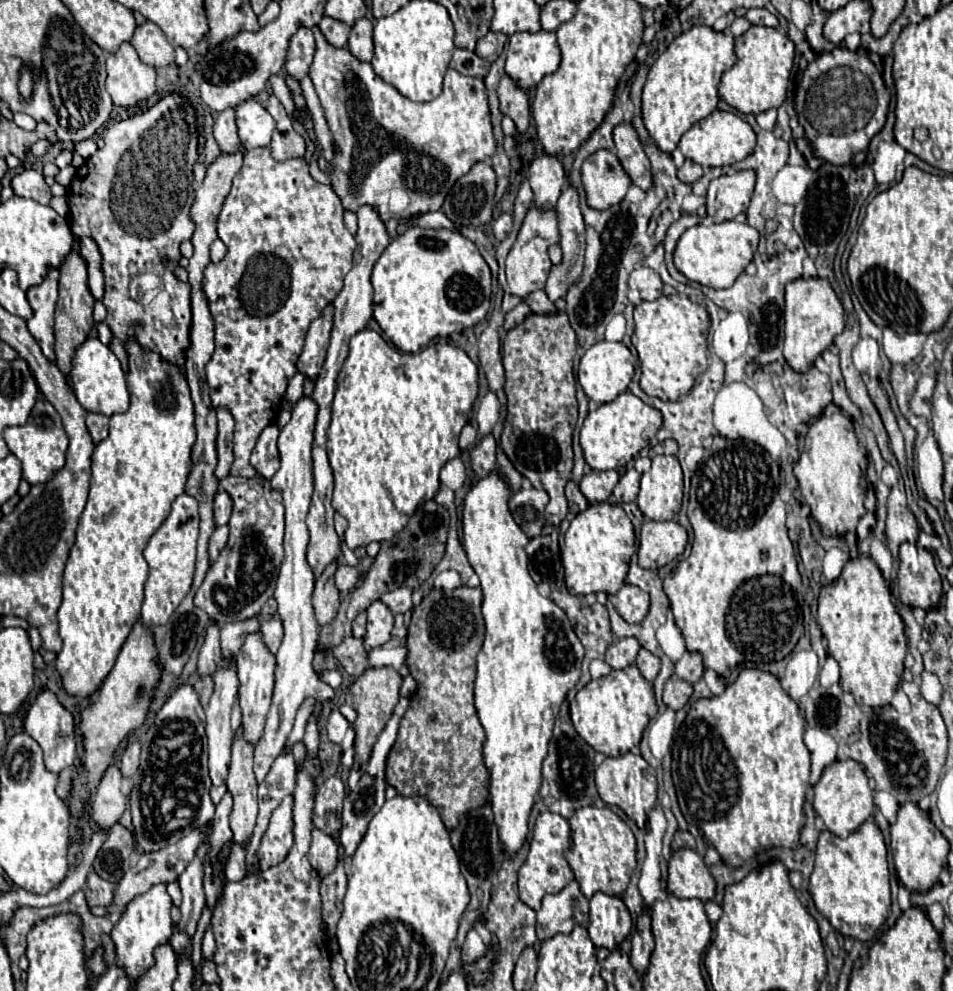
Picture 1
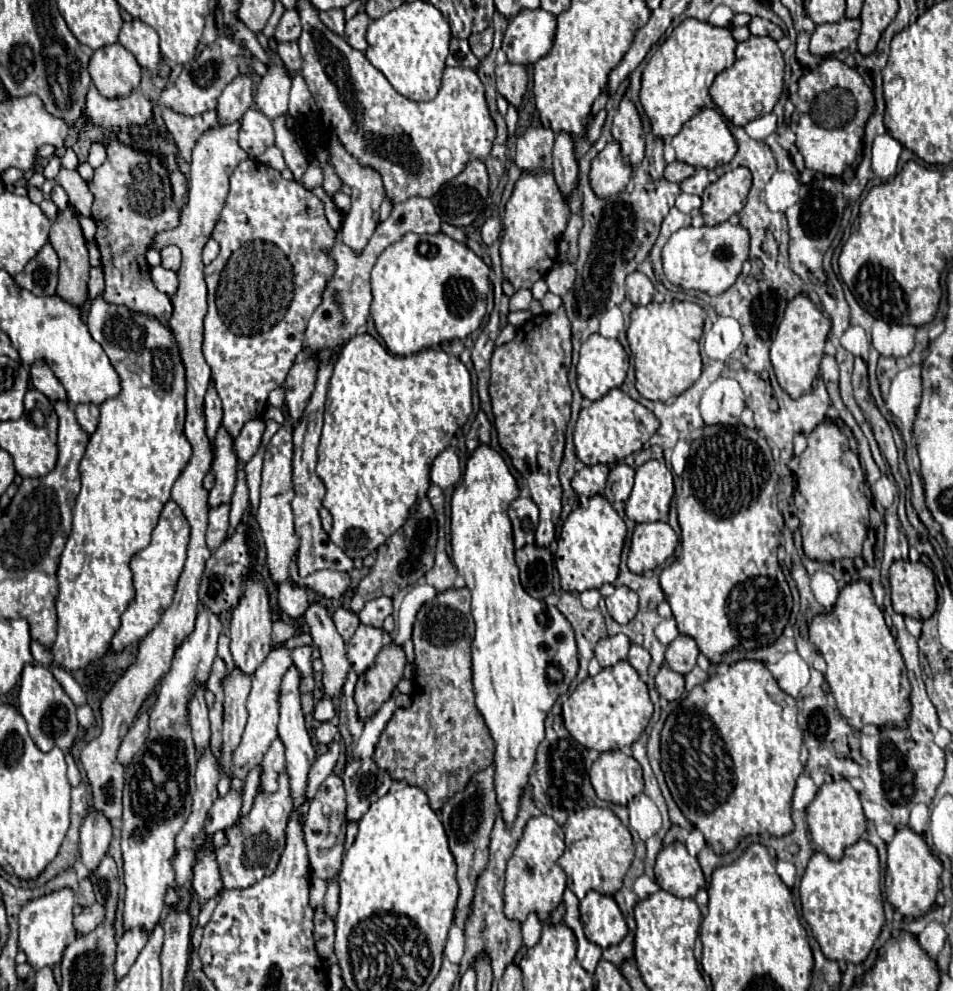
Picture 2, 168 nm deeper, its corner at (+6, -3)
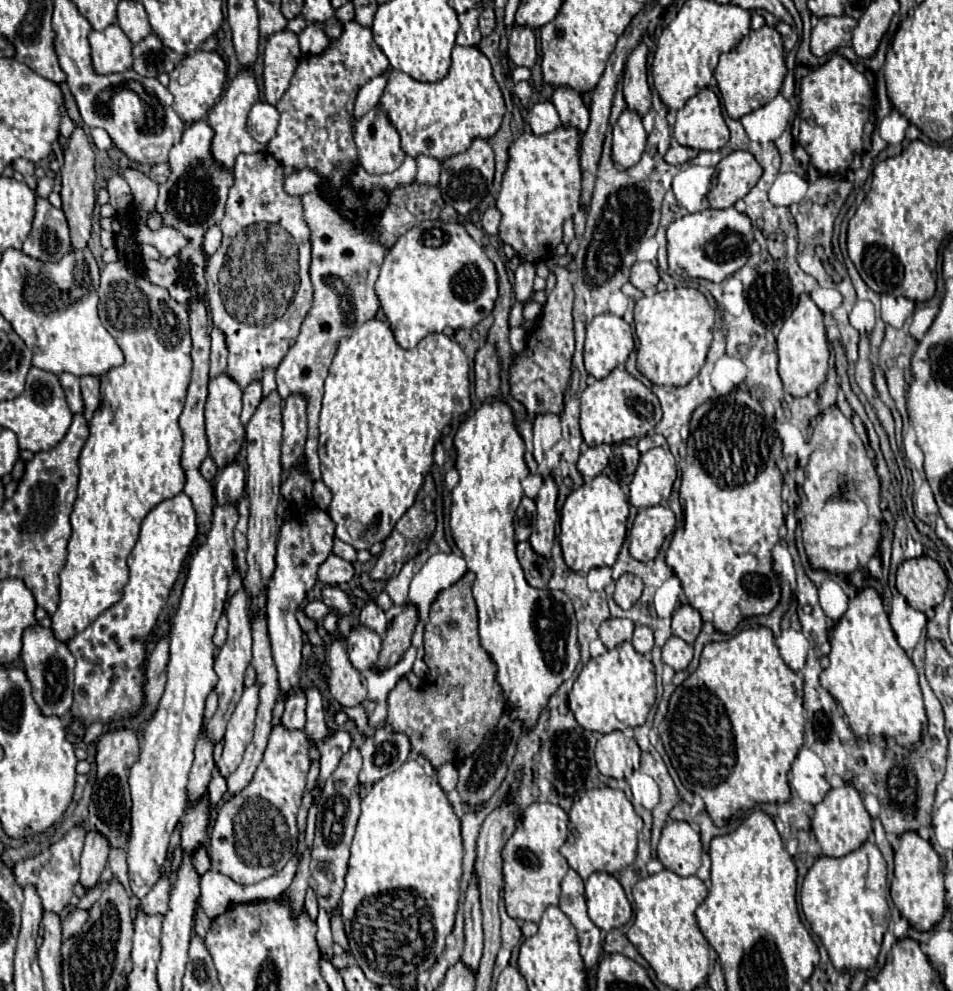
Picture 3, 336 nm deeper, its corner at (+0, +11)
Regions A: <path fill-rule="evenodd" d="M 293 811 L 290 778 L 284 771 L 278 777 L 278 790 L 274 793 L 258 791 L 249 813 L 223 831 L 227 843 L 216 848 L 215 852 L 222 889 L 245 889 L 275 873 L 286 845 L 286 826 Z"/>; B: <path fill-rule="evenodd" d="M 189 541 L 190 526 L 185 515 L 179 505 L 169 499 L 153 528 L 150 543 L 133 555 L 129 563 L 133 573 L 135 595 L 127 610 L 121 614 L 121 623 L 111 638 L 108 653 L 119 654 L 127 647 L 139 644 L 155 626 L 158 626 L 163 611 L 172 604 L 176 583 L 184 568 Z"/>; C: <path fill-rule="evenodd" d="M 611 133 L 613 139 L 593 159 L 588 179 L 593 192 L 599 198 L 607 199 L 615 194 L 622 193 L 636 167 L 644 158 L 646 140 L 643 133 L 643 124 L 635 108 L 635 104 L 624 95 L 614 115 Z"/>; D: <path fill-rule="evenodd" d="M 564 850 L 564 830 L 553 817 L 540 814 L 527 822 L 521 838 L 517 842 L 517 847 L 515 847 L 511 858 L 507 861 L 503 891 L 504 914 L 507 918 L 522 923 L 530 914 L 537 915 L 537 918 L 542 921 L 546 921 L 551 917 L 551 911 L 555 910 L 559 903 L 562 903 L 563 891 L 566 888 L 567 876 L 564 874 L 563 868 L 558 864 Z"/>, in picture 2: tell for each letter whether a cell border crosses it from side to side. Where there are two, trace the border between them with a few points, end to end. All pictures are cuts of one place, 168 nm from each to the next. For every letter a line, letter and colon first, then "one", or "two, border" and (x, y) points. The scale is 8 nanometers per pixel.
A: one
B: one
C: two, border (613, 139), (619, 143), (622, 158), (634, 166)
D: one

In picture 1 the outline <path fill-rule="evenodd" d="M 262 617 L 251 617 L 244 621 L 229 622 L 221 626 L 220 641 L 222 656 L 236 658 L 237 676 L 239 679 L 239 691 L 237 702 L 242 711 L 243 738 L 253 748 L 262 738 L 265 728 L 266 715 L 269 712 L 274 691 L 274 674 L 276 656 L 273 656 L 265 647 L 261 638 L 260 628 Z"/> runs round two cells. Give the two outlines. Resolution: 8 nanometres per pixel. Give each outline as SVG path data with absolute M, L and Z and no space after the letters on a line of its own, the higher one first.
M256 616L244 621L229 622L222 625L220 629L222 656L225 658L237 656L242 644L245 643L246 636L260 632L262 620L261 616Z
M254 632L246 636L245 643L242 644L241 650L238 651L235 658L239 679L237 702L242 711L243 738L254 748L257 746L258 740L262 738L266 715L272 702L276 656L273 656L268 651L268 647L265 647L261 632Z

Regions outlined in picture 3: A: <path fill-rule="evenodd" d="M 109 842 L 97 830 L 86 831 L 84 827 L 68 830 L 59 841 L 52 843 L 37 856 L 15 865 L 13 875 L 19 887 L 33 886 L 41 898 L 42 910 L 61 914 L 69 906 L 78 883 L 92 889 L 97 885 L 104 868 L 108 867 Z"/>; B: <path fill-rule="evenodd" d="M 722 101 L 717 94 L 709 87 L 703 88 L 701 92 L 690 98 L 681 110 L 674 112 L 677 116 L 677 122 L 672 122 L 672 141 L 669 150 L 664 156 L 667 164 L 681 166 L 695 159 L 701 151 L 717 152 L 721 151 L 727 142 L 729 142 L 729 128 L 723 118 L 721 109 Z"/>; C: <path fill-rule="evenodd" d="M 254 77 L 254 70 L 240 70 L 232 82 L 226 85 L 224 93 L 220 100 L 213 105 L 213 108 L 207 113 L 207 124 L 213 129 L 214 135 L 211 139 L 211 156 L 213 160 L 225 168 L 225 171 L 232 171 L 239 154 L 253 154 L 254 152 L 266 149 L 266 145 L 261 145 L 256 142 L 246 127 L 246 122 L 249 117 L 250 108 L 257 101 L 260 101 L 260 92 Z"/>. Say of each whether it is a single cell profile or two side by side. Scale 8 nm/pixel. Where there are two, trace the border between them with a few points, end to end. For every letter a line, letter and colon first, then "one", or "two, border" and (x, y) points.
A: two, border (86, 831), (79, 856), (80, 882)
B: two, border (673, 137), (677, 142), (691, 147), (697, 153)
C: one

